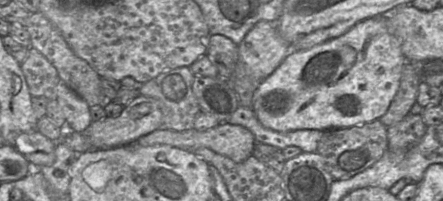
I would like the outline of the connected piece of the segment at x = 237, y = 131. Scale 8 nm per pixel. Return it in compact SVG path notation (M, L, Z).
M220 123L208 130L174 131L158 129L140 137L130 145L170 145L184 150L208 148L234 162L245 161L253 153L256 140L247 128L229 123Z

